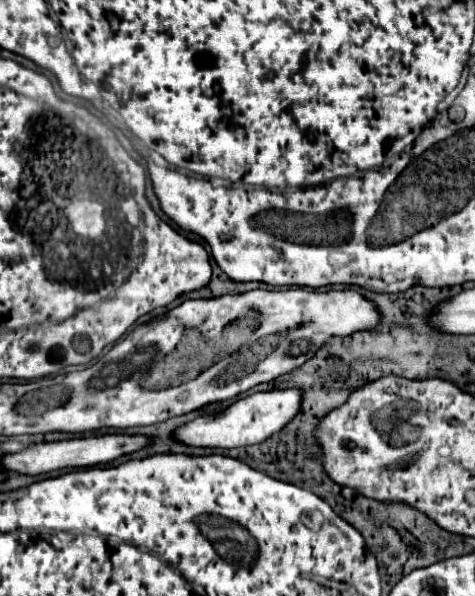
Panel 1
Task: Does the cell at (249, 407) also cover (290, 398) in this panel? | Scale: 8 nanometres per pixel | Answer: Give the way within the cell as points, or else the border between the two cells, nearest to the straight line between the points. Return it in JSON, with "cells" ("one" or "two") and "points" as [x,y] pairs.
{"cells":"one","points":[[273,401]]}

